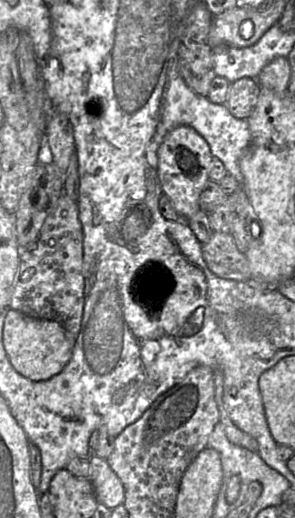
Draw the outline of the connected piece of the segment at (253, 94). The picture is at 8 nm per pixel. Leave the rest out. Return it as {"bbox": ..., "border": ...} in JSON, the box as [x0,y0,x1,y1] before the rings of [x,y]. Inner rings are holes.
{"bbox":[225,78,260,120],"border":[[[240,78],[230,84],[225,106],[234,117],[247,120],[257,105],[260,89],[256,78]]]}

